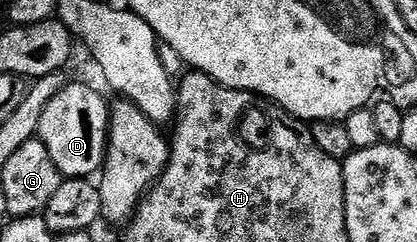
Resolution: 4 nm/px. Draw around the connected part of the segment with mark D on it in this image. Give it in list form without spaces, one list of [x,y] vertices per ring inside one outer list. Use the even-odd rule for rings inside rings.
[[[67,82],[66,87],[44,109],[37,138],[52,156],[52,165],[68,179],[90,179],[101,172],[106,161],[106,140],[110,138],[111,104],[98,91],[82,83]]]

